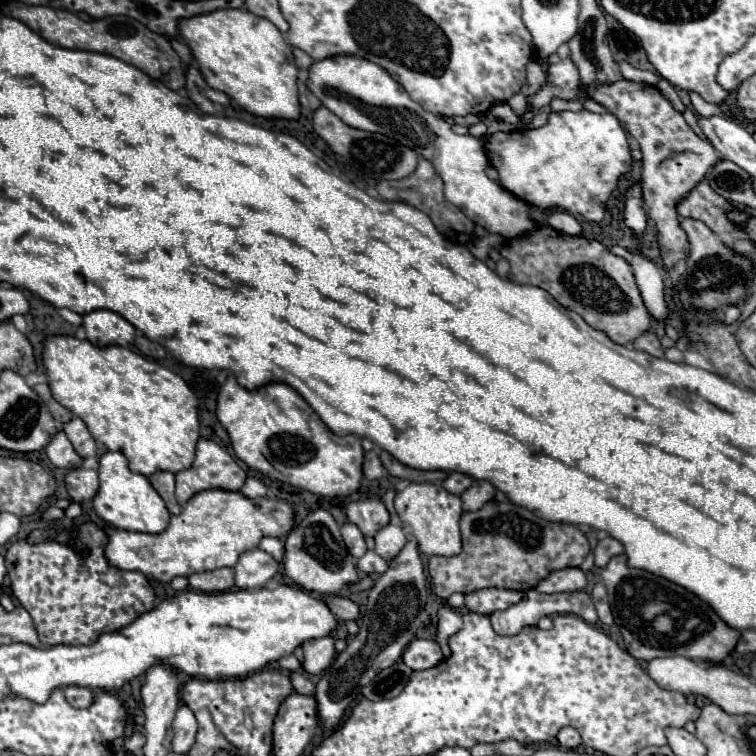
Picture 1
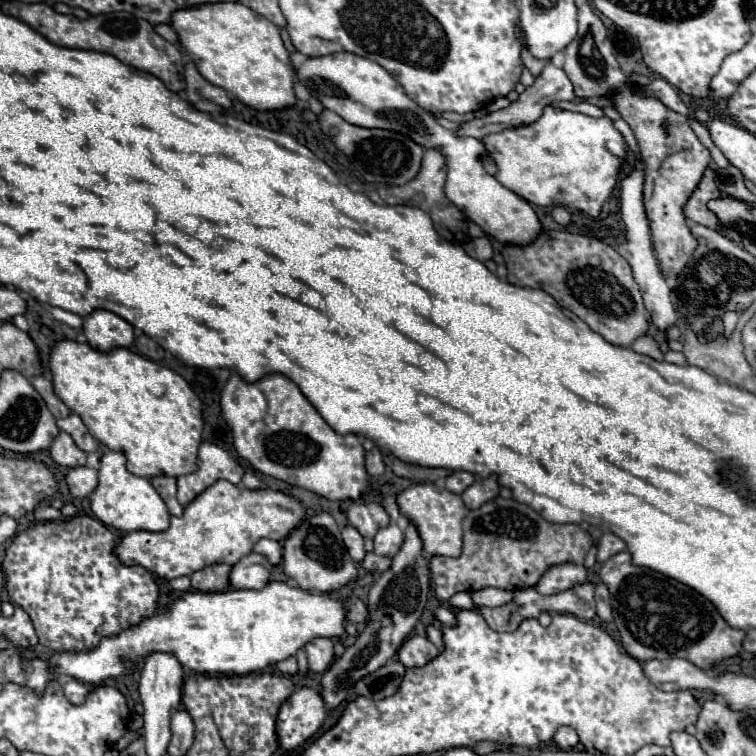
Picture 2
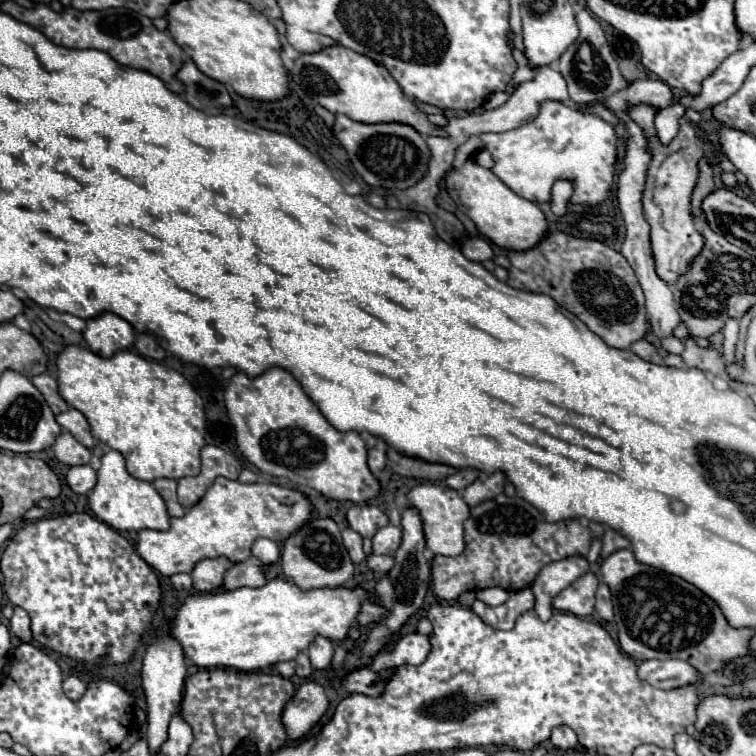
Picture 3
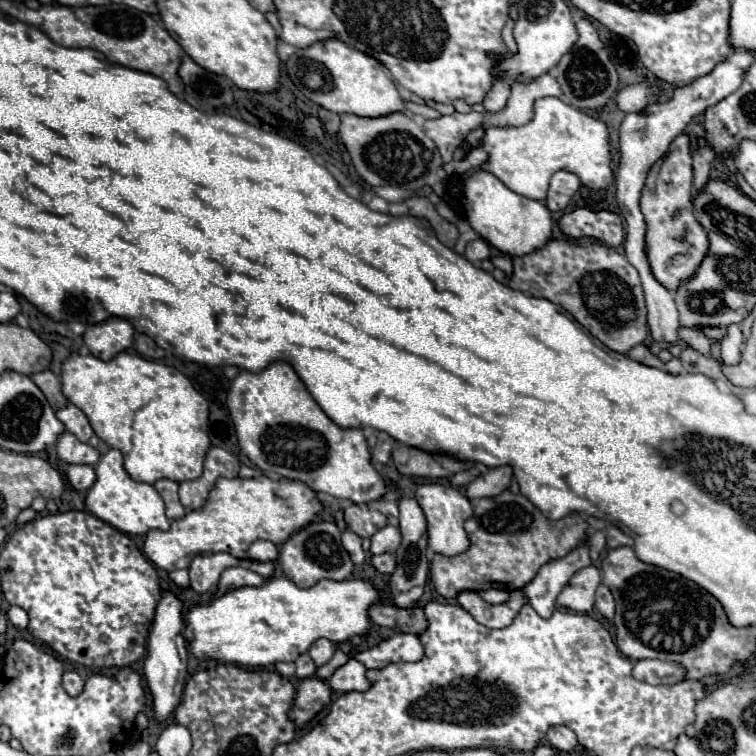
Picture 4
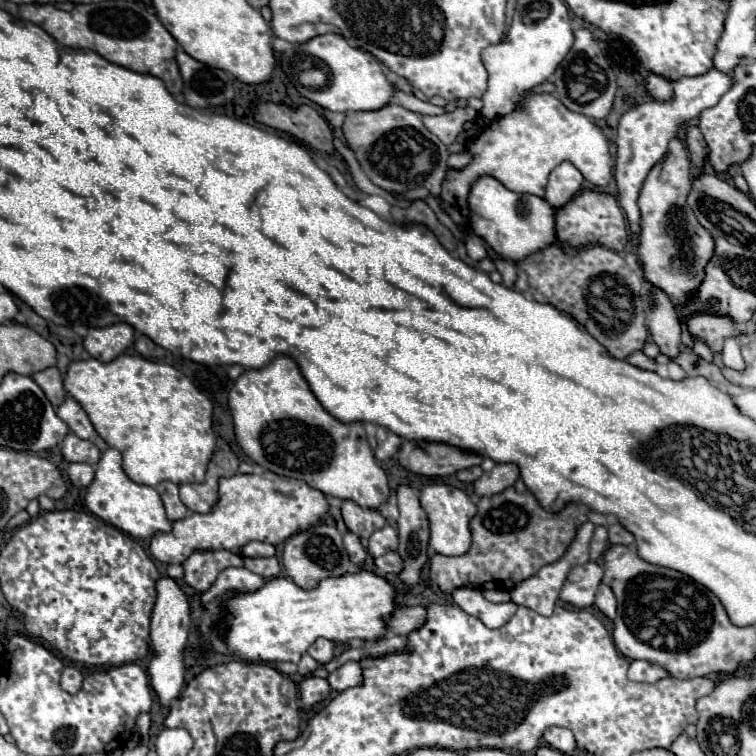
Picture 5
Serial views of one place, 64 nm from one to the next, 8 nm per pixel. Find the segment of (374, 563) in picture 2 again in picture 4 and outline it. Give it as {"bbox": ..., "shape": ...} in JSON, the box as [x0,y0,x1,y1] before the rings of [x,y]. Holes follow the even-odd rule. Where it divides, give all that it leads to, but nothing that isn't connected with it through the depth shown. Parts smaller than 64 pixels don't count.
{"bbox":[372,554,396,574],"shape":[[[380,554],[372,556],[372,566],[382,574],[392,574],[396,568],[396,556],[394,554]]]}

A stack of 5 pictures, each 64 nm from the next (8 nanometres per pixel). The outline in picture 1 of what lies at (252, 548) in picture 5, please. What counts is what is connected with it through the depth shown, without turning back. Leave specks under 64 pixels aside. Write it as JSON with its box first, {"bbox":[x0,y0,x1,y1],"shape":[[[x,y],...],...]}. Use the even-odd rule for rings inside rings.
{"bbox":[258,538,284,562],"shape":[[[264,538],[258,548],[264,550],[264,552],[268,552],[268,554],[272,554],[278,562],[280,562],[282,556],[284,556],[284,544],[282,544],[278,538]]]}

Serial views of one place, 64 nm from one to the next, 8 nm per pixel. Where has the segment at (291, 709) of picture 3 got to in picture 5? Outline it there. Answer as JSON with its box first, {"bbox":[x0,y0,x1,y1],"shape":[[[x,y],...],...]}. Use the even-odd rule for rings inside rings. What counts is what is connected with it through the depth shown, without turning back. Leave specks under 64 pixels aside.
{"bbox":[300,676,330,710],"shape":[[[306,676],[300,682],[300,702],[302,710],[312,710],[318,702],[326,700],[330,696],[330,686],[328,680],[316,678],[316,676]]]}

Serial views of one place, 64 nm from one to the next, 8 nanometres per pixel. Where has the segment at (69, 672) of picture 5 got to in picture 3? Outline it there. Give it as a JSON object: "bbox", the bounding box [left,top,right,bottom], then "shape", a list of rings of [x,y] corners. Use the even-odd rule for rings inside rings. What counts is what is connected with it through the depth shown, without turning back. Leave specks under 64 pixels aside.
{"bbox":[64,676,86,700],"shape":[[[68,676],[64,680],[64,692],[70,700],[80,700],[80,696],[84,696],[86,692],[86,682],[82,682],[78,676]]]}

